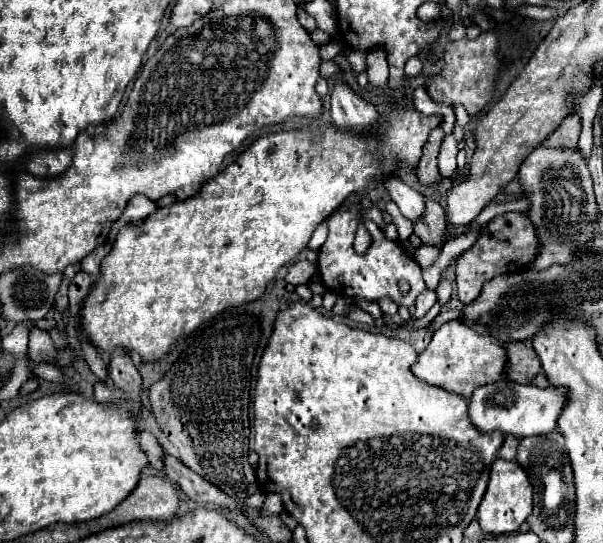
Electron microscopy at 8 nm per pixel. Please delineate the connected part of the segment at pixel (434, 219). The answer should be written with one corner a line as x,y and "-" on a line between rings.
426,199
426,213
422,221
414,223
414,233
424,241
424,245
442,247
448,241
448,223
442,205
434,199

